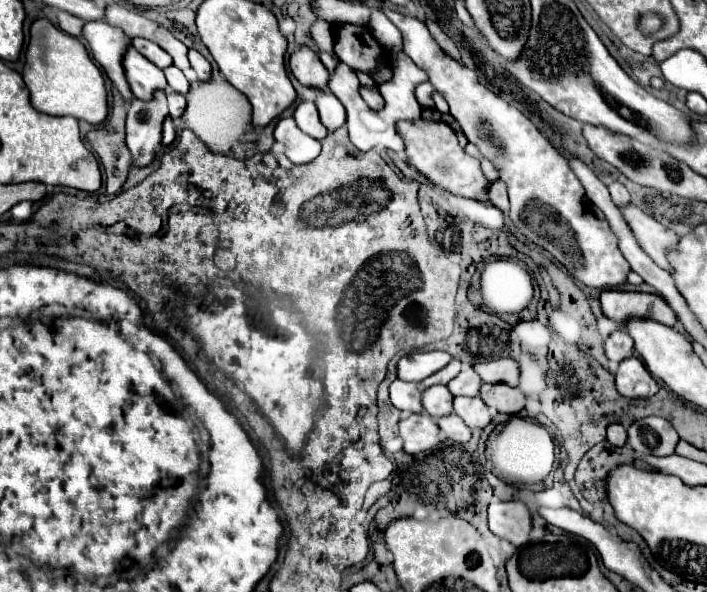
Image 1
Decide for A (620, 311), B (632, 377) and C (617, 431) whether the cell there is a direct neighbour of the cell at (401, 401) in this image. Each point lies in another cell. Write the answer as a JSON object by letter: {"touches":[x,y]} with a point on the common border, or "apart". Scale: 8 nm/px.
{"A":"apart","B":"apart","C":"apart"}

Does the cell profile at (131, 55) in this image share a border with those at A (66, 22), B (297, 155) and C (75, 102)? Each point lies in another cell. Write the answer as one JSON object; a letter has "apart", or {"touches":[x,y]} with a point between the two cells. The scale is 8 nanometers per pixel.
{"A":"apart","B":"apart","C":"apart"}

